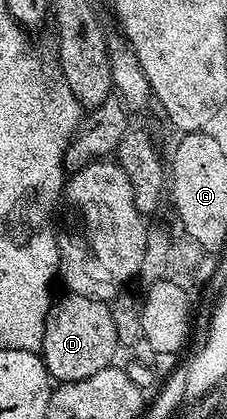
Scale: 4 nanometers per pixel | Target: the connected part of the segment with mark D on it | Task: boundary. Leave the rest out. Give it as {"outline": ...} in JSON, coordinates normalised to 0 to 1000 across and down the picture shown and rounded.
{"outline":[[[286,702],[216,728],[189,816],[172,842],[238,909],[291,916],[401,902],[436,883],[502,866],[498,847],[524,840],[507,797],[507,759],[489,759],[480,726],[458,716]]]}

